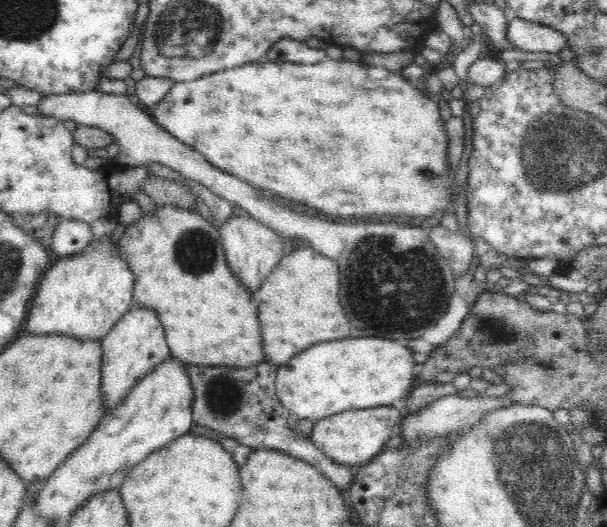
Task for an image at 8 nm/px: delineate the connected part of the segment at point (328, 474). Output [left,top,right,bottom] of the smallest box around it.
[186,361,352,492]

